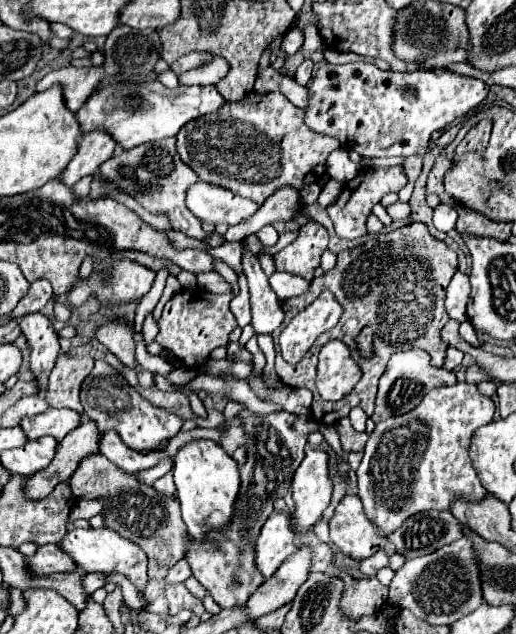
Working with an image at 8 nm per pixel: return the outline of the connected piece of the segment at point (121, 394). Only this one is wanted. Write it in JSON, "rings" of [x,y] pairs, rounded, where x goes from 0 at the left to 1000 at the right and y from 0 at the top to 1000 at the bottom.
{"rings":[[[184,568],[184,580],[169,593],[169,599],[161,599],[157,637],[172,662],[180,662],[192,678],[227,678],[238,697],[258,710],[297,710],[308,697],[335,691],[355,672],[355,659],[297,640],[266,615],[258,615],[246,599],[231,587],[223,587],[203,568]]]}

